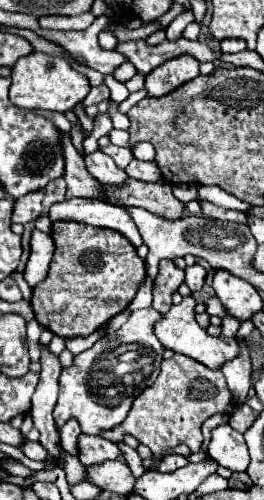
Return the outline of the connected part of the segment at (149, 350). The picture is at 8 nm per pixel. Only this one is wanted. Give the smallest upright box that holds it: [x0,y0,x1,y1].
[54,307,165,435]

